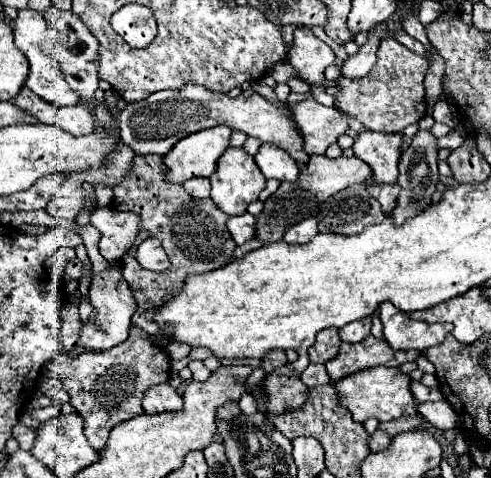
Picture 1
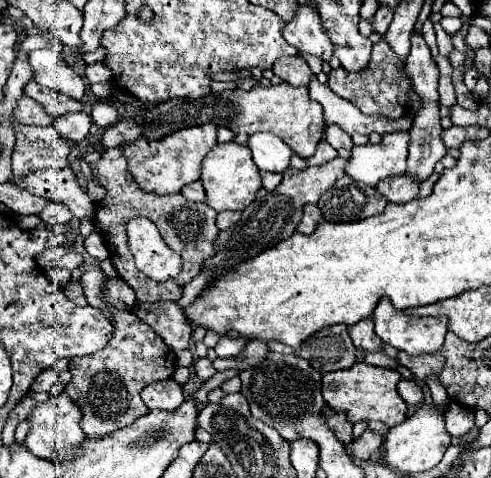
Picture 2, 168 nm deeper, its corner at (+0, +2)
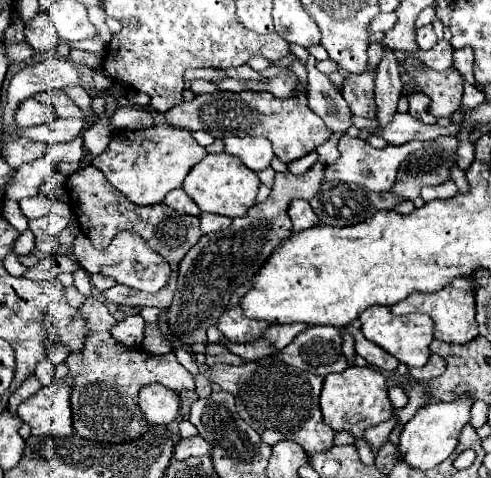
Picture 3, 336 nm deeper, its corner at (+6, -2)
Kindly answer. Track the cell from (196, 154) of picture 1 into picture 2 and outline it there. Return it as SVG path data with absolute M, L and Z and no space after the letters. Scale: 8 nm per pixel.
M203 124L203 126L183 128L157 142L149 142L145 138L135 140L133 144L123 148L133 178L147 192L155 192L161 196L181 192L185 184L199 180L201 162L207 156L207 152L217 144L217 128L219 128L217 124Z

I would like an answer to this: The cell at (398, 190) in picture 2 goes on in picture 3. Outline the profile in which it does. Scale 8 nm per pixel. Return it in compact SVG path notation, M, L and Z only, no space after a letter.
M421 148L411 152L399 174L397 182L391 188L405 200L415 200L421 194L423 186L445 184L451 176L451 168L457 164L457 152L445 152L443 148Z

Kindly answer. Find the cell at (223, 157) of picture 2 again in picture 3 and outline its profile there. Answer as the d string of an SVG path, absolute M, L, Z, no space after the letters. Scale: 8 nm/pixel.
M225 152L207 154L201 162L197 162L191 168L191 172L187 174L187 178L183 182L185 194L201 208L201 212L221 214L227 218L245 216L245 212L255 204L257 188L259 188L257 174L253 170L245 168L245 164L241 160L237 160L235 156L229 156Z

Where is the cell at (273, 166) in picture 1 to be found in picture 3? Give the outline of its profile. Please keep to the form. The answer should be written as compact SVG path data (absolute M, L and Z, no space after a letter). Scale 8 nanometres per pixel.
M225 138L225 152L231 156L237 156L239 160L245 162L247 168L251 168L253 172L259 172L263 168L267 168L271 164L273 148L269 144L269 140L265 138Z

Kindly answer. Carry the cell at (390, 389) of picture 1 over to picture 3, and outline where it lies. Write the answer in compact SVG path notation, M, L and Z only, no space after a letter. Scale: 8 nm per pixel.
M349 366L341 374L329 374L323 382L319 406L323 422L327 426L331 426L335 432L345 430L355 440L363 438L363 430L367 430L369 426L389 420L393 412L391 402L387 398L387 378L375 368L359 368L359 366Z

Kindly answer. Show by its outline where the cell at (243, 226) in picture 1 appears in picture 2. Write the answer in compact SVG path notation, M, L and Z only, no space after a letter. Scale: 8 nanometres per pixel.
M219 212L219 216L217 216L217 228L219 230L231 228L231 224L239 222L239 216L241 216L241 212Z

